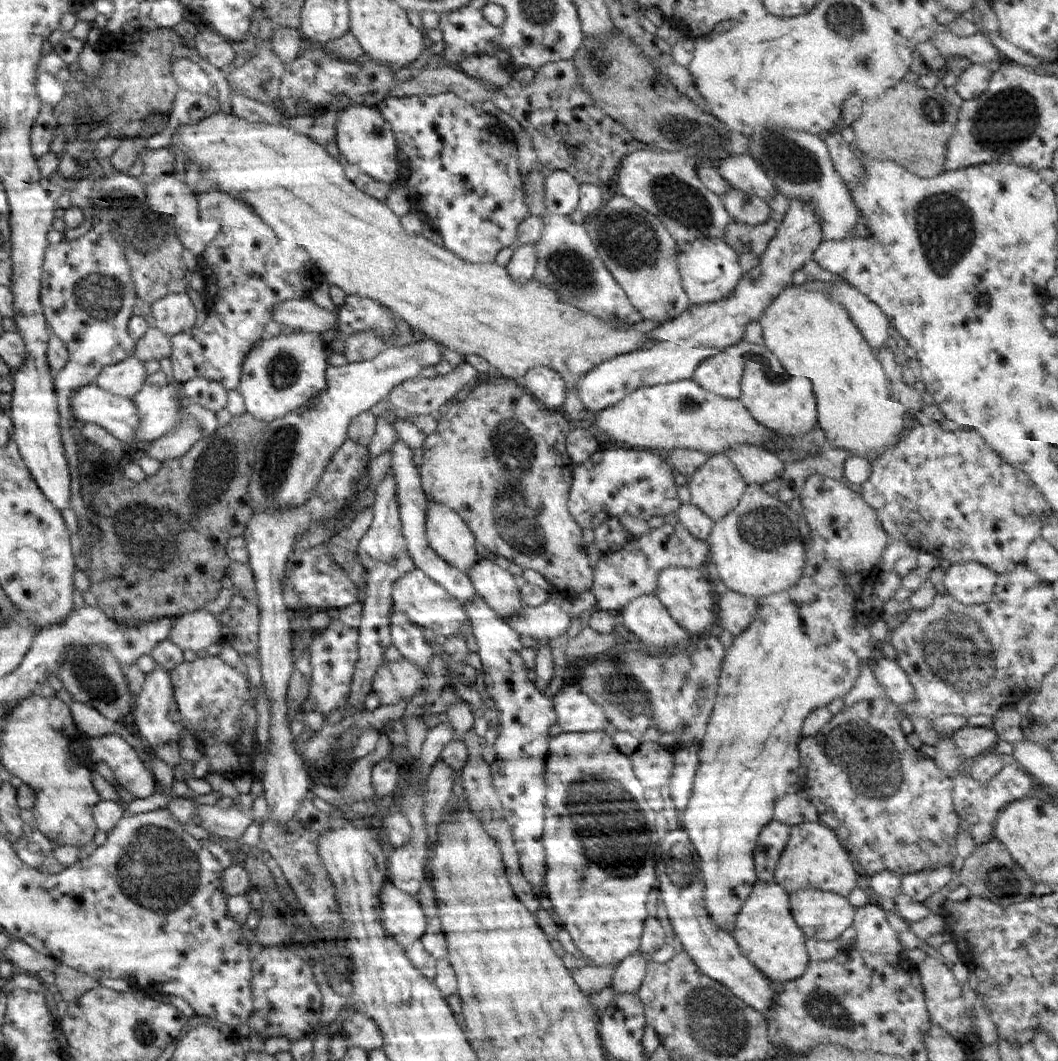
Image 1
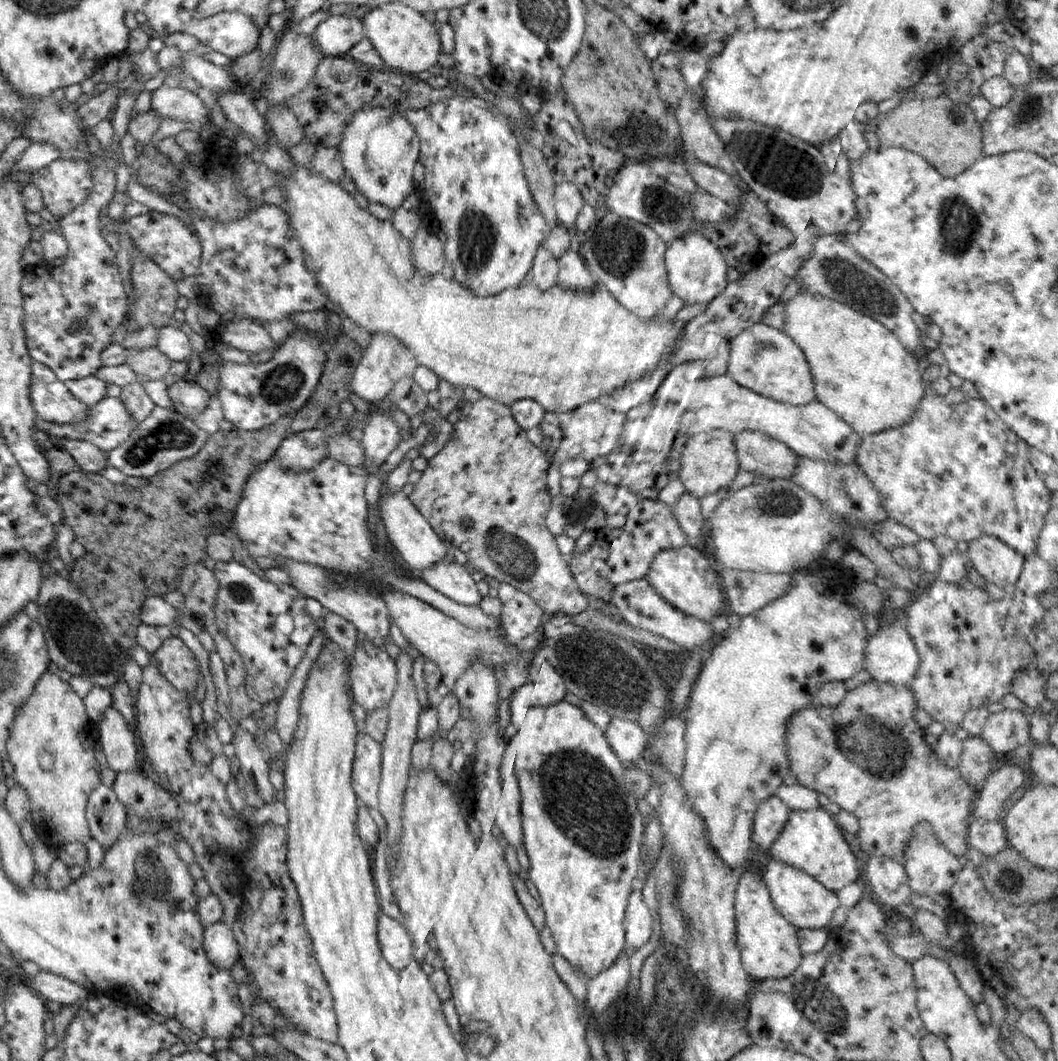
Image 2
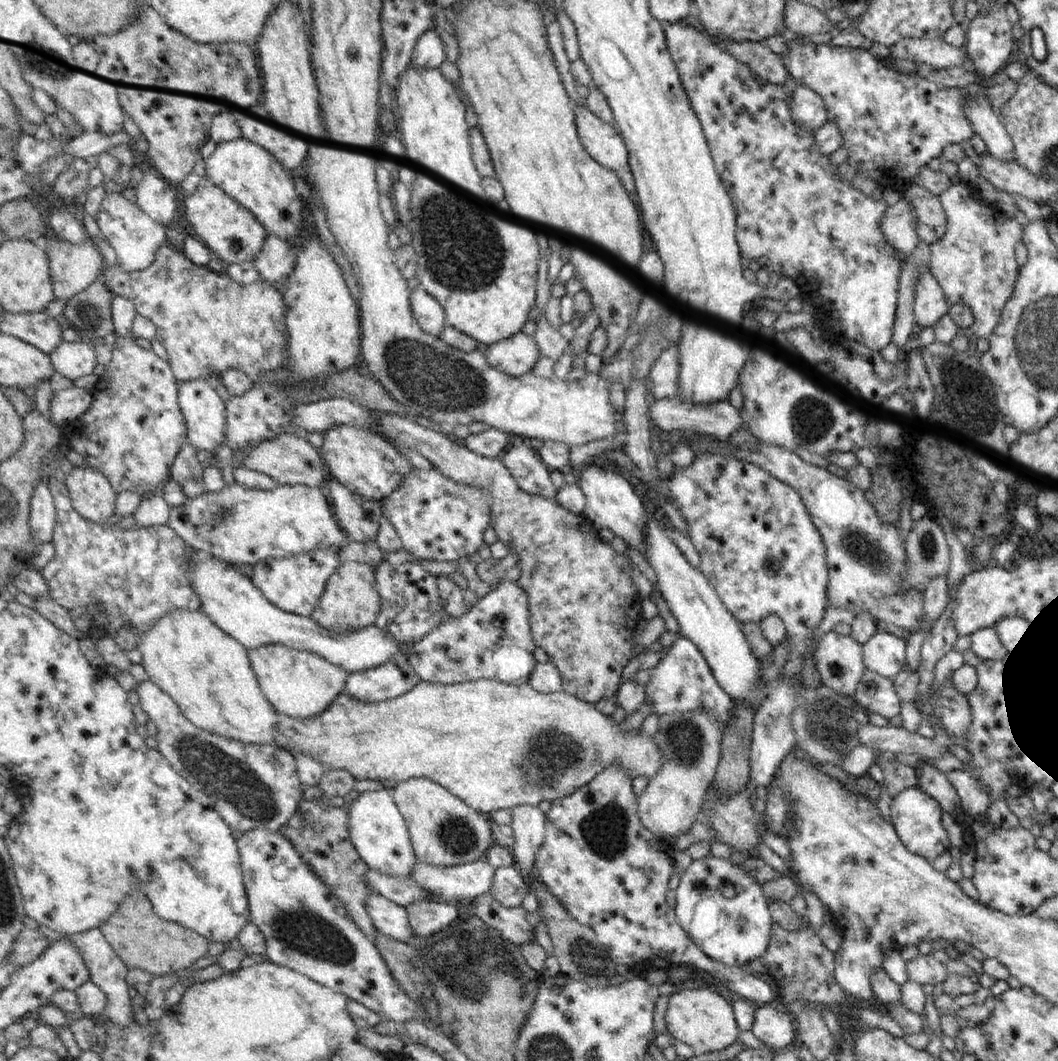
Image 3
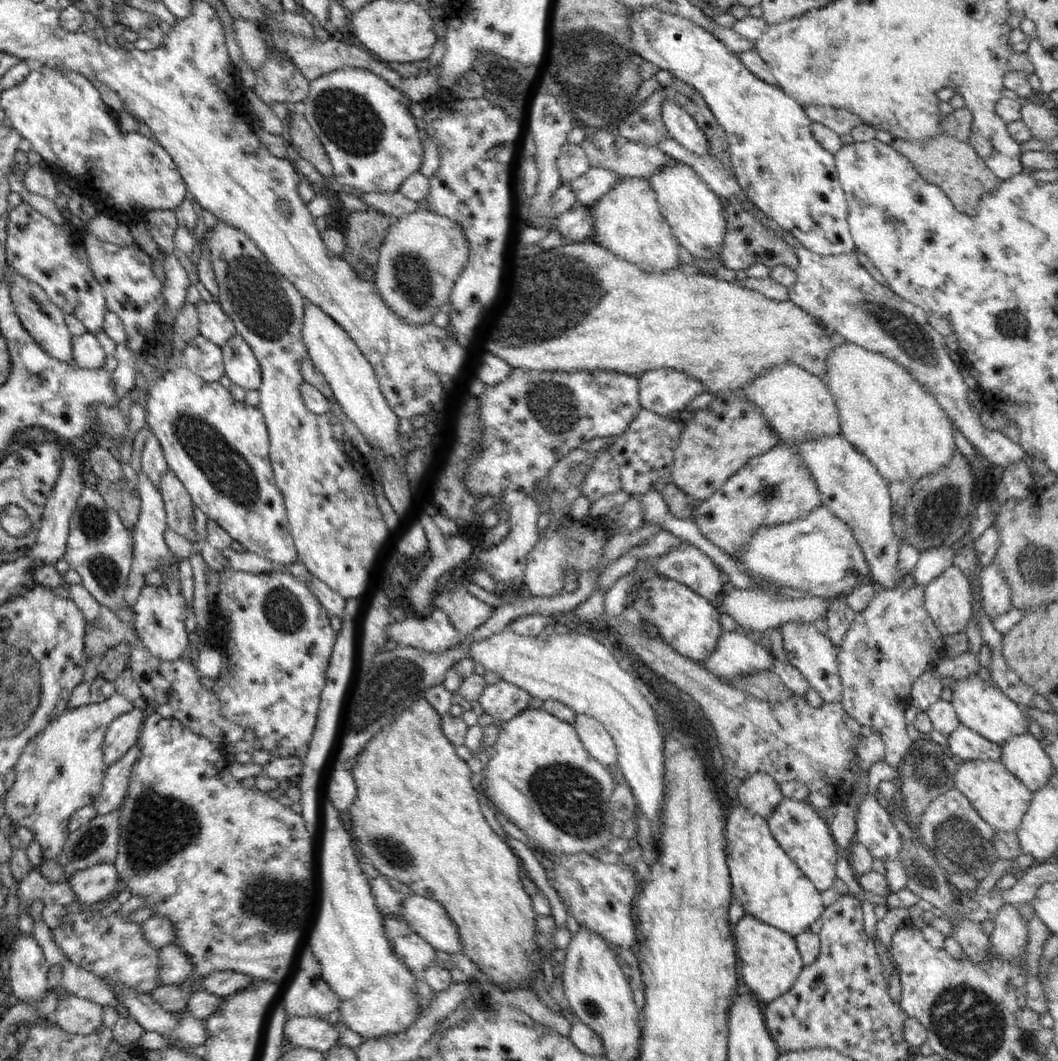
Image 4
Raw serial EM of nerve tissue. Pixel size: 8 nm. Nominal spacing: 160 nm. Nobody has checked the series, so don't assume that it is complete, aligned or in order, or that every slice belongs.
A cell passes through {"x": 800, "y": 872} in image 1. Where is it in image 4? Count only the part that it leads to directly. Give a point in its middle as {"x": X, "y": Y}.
{"x": 801, "y": 833}

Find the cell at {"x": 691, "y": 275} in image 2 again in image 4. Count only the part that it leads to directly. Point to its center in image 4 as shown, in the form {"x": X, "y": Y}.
{"x": 694, "y": 211}

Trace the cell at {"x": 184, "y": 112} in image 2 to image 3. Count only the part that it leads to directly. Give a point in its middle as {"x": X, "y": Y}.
{"x": 925, "y": 969}

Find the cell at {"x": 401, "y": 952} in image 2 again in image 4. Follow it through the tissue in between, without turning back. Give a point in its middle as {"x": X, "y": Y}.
{"x": 424, "y": 914}

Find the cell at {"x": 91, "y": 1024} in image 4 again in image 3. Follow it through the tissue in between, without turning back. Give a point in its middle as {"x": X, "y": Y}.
{"x": 935, "y": 51}

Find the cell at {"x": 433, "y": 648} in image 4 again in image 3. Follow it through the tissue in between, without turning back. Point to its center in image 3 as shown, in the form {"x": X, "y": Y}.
{"x": 720, "y": 419}

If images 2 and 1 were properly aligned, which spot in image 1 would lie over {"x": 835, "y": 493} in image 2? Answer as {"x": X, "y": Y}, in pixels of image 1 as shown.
{"x": 833, "y": 522}

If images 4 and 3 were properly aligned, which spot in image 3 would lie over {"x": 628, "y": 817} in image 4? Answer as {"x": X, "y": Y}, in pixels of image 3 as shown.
{"x": 408, "y": 241}

